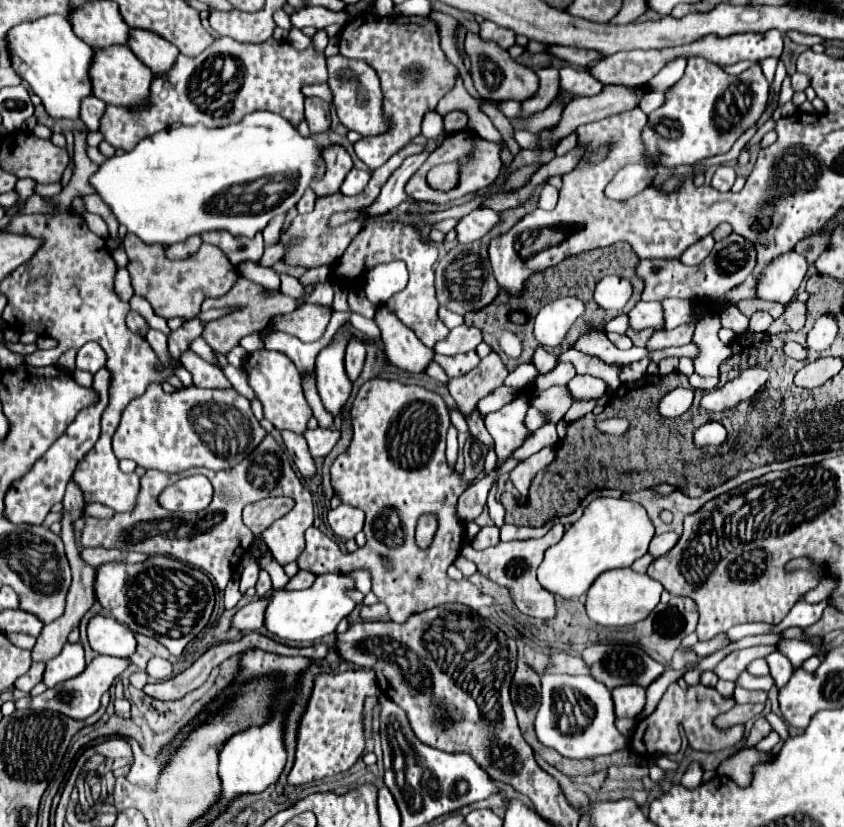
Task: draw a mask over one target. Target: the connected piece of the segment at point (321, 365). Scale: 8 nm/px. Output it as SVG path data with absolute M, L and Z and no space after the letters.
M327 347L317 357L317 389L325 409L337 417L351 395L351 381L343 371L345 347Z

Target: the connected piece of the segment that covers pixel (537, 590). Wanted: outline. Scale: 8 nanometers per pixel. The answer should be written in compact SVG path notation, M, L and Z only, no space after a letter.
M555 523L551 527L551 531L541 537L541 539L527 539L527 541L509 541L509 543L499 543L495 547L489 547L487 551L477 551L473 549L471 545L463 547L461 555L473 563L477 563L479 567L479 573L487 575L491 581L507 587L511 591L511 597L517 605L517 609L525 615L531 615L531 617L539 617L539 619L553 619L557 615L557 609L555 609L555 595L549 593L547 589L543 589L537 581L537 567L539 563L543 561L543 555L545 551L559 543L561 537L565 533L565 527L561 523Z

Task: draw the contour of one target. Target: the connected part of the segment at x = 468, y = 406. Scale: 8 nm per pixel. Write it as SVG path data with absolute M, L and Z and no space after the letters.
M491 353L489 357L481 359L477 371L471 371L471 375L449 379L449 393L459 403L461 411L465 415L473 413L477 407L477 401L489 395L493 389L503 385L507 377L507 367L503 365L501 357L497 353Z

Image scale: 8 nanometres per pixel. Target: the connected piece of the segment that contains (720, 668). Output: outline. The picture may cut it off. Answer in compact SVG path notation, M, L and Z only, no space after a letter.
M765 645L749 647L749 649L739 649L739 651L733 651L731 655L727 655L713 671L715 671L721 679L727 679L727 681L737 683L739 675L743 673L743 669L745 669L753 659L767 657L767 655L769 655L769 649L767 649Z

